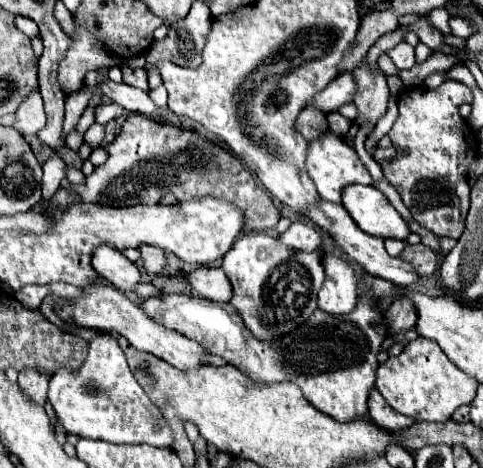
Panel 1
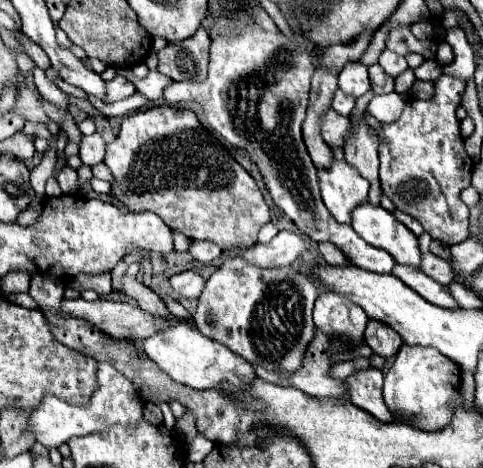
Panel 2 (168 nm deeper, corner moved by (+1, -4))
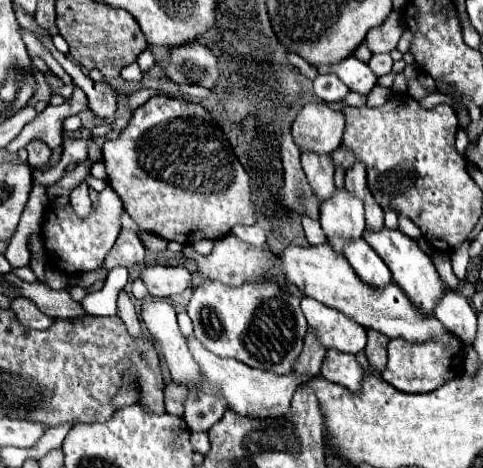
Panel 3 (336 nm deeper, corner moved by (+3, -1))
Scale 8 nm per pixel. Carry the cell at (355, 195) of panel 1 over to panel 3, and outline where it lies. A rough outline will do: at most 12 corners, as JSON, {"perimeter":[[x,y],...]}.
{"perimeter":[[400,229],[362,237],[424,313],[446,285]]}

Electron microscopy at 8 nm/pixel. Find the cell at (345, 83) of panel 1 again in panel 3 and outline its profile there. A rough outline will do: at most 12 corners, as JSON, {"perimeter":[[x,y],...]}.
{"perimeter":[[354,55],[340,63],[316,67],[318,75],[334,73],[358,93],[376,85],[372,69]]}

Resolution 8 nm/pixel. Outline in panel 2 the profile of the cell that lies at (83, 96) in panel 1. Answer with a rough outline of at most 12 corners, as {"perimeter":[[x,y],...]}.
{"perimeter":[[48,150],[30,174],[36,198],[32,206],[42,206],[44,184],[54,172],[56,150]]}

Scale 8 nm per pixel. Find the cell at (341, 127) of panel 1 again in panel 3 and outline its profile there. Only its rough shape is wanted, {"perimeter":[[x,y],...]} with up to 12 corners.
{"perimeter":[[308,103],[292,125],[300,151],[332,153],[344,113]]}

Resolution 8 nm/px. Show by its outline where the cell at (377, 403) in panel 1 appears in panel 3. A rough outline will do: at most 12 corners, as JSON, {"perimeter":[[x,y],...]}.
{"perimeter":[[328,351],[320,375],[352,393],[366,373],[354,355]]}

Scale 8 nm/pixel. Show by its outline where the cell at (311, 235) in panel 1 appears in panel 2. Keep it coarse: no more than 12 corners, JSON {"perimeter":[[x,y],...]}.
{"perimeter":[[282,230],[236,254],[260,268],[290,266],[306,242]]}

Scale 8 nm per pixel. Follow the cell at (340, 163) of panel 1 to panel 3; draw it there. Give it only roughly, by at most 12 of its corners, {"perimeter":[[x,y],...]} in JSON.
{"perimeter":[[336,189],[320,207],[332,249],[362,237],[364,205],[348,189]]}

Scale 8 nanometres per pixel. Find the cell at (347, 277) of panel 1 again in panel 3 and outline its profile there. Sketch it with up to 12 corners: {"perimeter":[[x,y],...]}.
{"perimeter":[[310,297],[302,311],[324,349],[358,353],[366,329]]}

